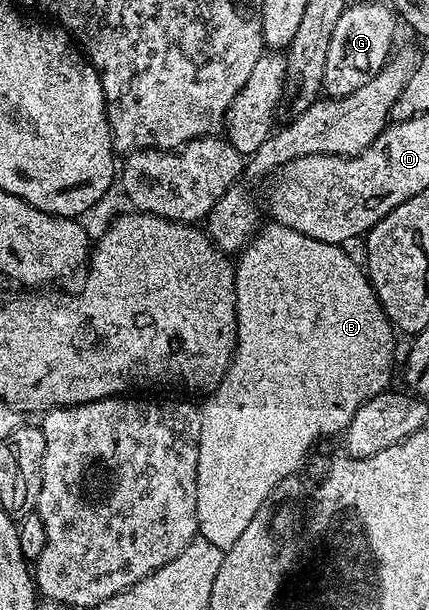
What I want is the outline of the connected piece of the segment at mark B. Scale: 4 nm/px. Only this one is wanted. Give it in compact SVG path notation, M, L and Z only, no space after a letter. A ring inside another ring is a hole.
M271 222L270 227L263 226L254 238L242 248L236 259L234 269L234 288L236 289L236 325L238 341L234 344L234 359L230 363L226 376L220 381L215 391L209 392L201 404L202 428L198 442L198 460L196 461L196 517L198 518L198 535L212 541L225 553L229 547L236 545L244 529L265 507L270 494L301 465L306 459L313 443L326 439L329 435L341 436L353 419L353 415L370 398L387 390L391 386L390 374L394 371L394 343L396 337L387 330L387 318L383 318L381 306L374 292L374 286L352 256L346 252L345 246L336 243L316 241L312 237L304 237L304 233L296 233L296 229L288 229L284 225Z

